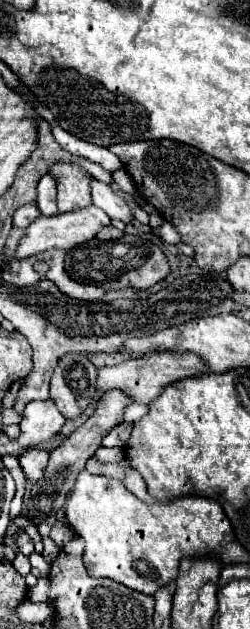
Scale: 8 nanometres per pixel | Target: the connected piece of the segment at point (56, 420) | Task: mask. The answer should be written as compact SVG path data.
M54 401L28 403L20 421L20 445L36 445L58 435L66 423L64 415L54 407Z

